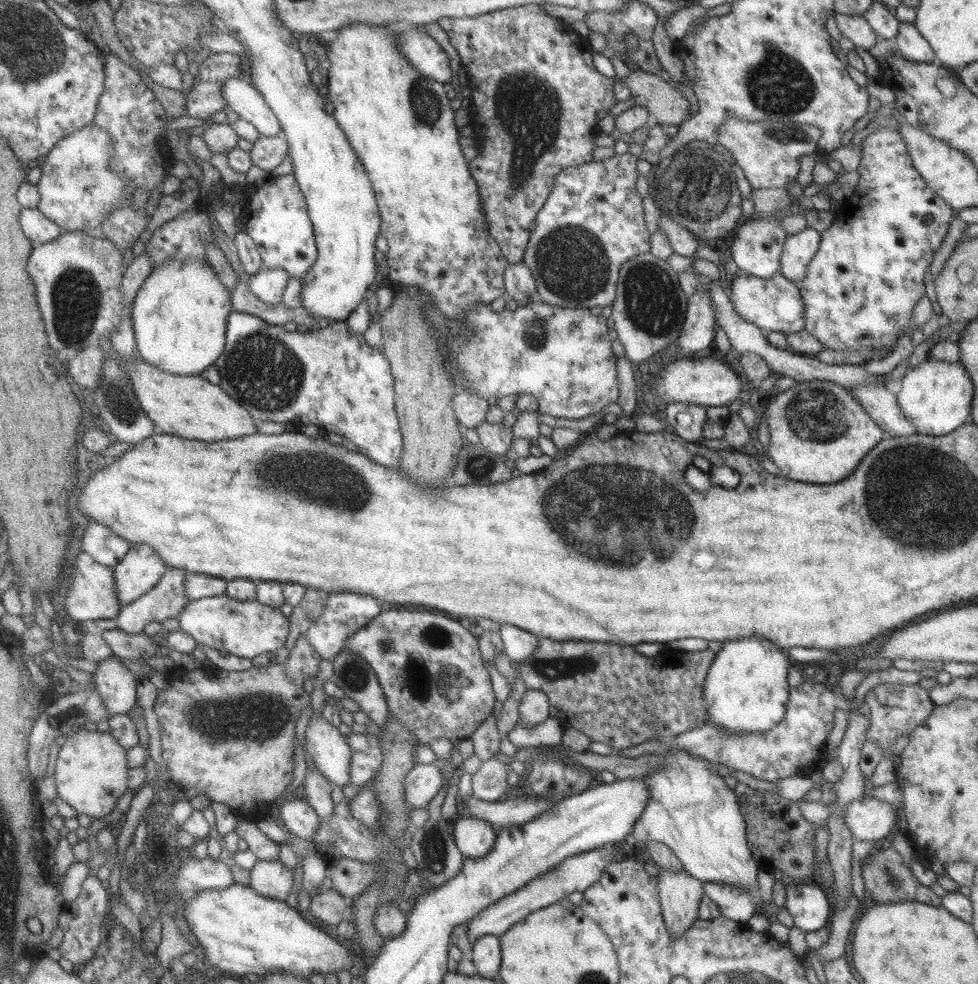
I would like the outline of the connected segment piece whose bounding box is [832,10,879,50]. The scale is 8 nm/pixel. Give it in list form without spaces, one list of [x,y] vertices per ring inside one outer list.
[[[833,10],[832,15],[834,16],[837,30],[843,37],[848,38],[855,47],[867,50],[879,40],[874,30],[861,15],[846,15],[835,10]]]

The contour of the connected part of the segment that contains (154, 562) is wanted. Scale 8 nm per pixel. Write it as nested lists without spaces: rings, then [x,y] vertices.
[[[129,545],[114,567],[115,598],[119,606],[127,606],[152,590],[168,569],[150,546]]]

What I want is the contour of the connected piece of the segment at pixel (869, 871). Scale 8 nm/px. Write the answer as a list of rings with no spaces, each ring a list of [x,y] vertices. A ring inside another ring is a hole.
[[[892,847],[883,850],[873,849],[869,861],[860,868],[866,893],[877,903],[917,901],[929,906],[941,907],[941,897],[937,897],[929,887],[919,884],[910,869],[901,862],[901,855]]]

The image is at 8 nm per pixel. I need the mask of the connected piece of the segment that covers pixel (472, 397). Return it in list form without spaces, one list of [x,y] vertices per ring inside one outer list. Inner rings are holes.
[[[458,390],[452,398],[455,418],[460,428],[474,428],[485,418],[485,412],[491,401],[485,400],[473,393]]]

